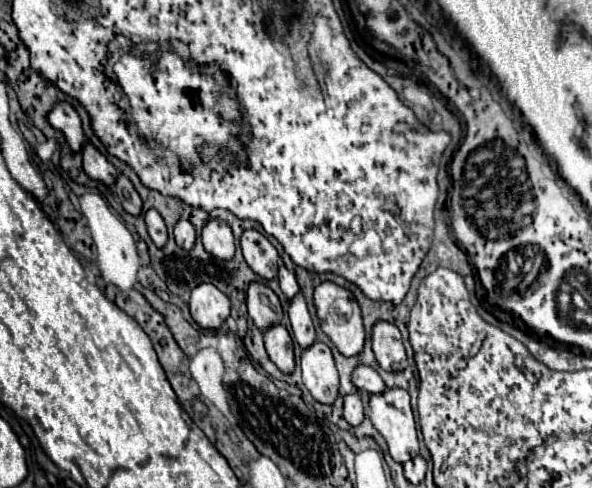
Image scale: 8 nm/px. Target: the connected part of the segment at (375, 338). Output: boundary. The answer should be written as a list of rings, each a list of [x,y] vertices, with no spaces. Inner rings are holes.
[[[390,322],[374,324],[372,328],[372,350],[380,368],[396,372],[406,368],[406,352],[402,346],[400,330]]]

